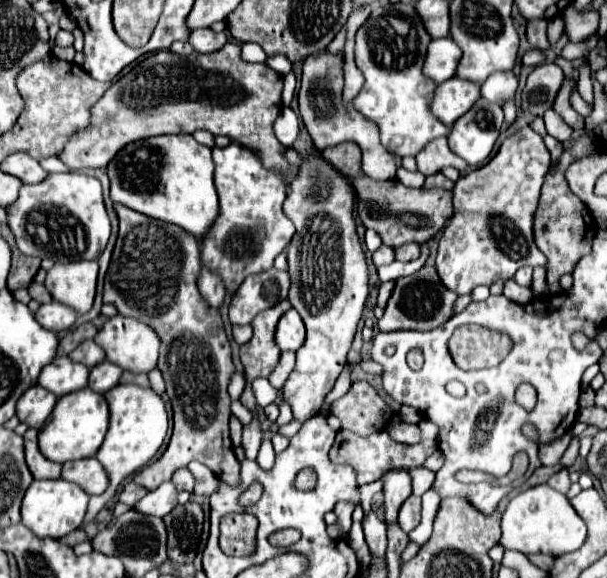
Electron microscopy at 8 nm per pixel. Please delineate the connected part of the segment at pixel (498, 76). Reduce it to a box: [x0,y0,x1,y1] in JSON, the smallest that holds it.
[482,71,518,105]

